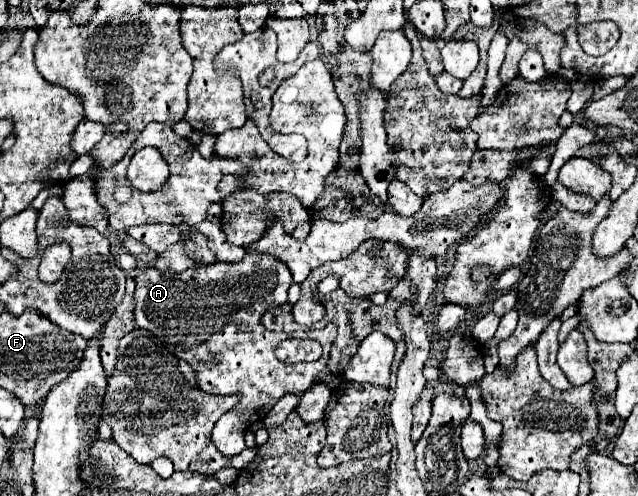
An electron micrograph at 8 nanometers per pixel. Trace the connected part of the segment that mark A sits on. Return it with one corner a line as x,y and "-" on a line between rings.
246,253
238,263
214,263
214,267
192,267
182,273
160,273
148,267
136,277
134,315
138,327
154,333
168,353
184,359
194,369
198,389
204,393
232,395
242,391
242,401
223,414
212,429
212,443
226,457
238,455
246,447
246,429
262,421
282,395
302,395
314,383
324,383
330,389
340,383
340,377
332,375
326,367
334,341
332,323
318,329
318,341
324,347
322,359
298,365
276,359
276,345
294,335
266,331
262,315
286,303
290,283
292,275
288,267
262,253

